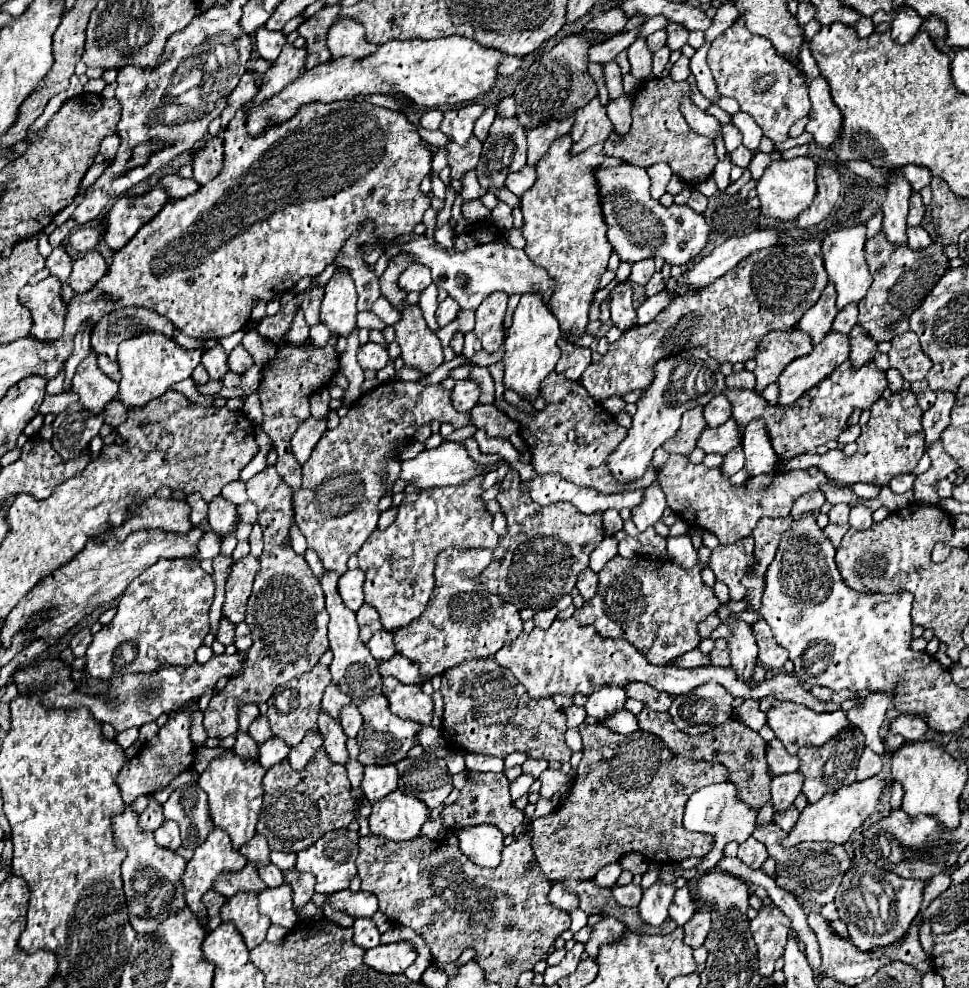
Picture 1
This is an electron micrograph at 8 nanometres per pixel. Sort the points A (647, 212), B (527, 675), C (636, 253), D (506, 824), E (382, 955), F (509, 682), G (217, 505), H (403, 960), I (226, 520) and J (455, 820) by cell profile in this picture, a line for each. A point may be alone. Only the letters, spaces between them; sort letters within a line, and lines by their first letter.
A C
B
D J
E H
F
G I

